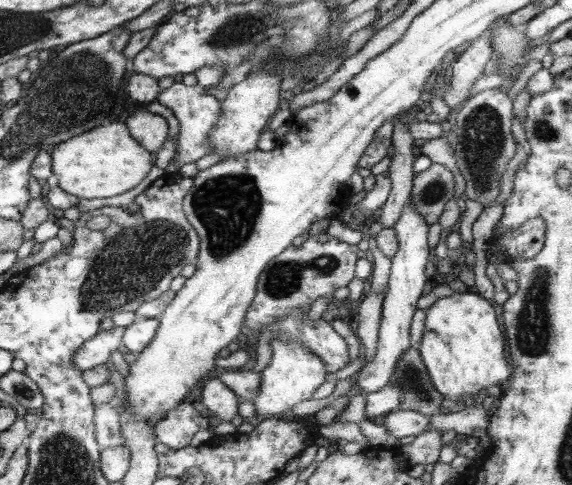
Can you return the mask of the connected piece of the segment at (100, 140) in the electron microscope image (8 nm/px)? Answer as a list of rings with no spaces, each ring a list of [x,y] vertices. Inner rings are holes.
[[[115,121],[56,144],[51,151],[51,161],[52,173],[63,191],[79,199],[103,199],[137,187],[153,169],[155,157],[137,142],[128,124]]]

